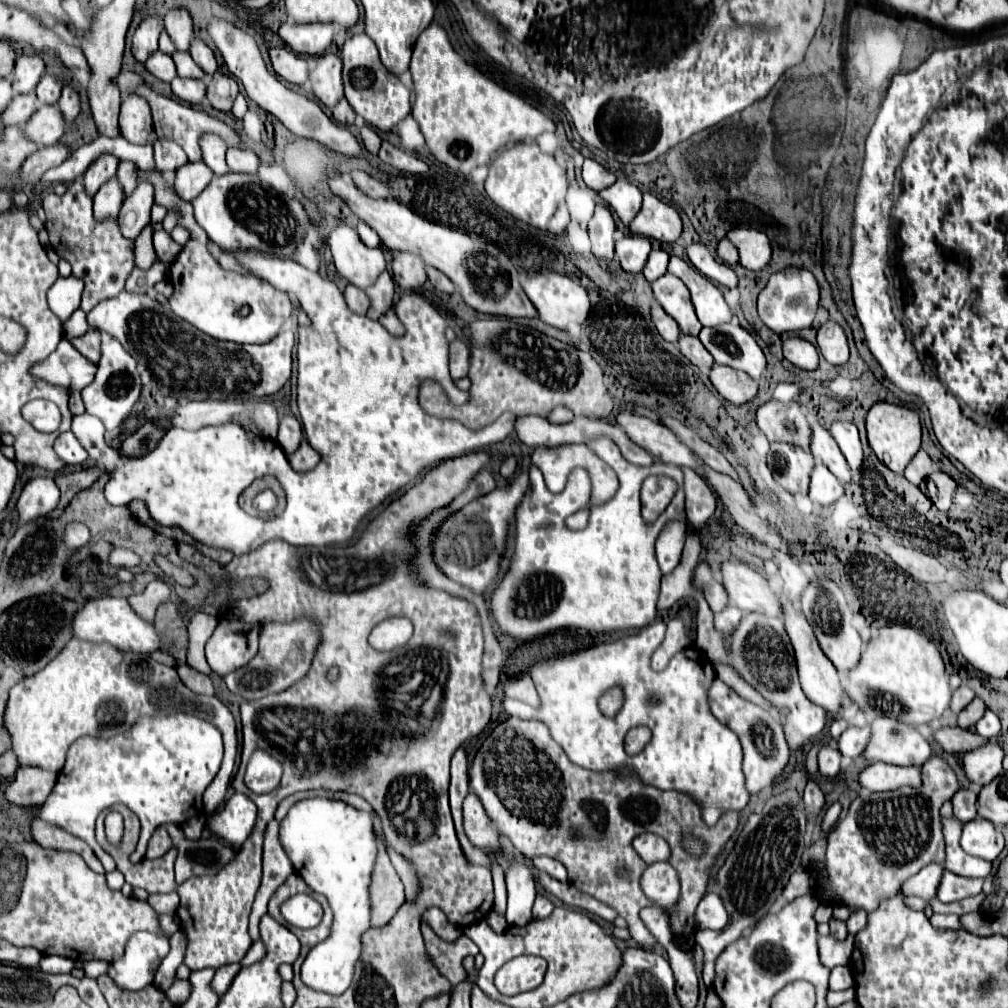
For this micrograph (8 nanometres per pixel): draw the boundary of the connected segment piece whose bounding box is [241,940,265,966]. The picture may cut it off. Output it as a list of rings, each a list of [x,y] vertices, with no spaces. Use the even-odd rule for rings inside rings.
[[[257,940],[257,942],[253,942],[253,946],[249,948],[249,954],[241,960],[241,966],[249,966],[249,964],[255,964],[259,958],[263,958],[265,956],[265,948],[263,948],[263,942],[261,940]]]

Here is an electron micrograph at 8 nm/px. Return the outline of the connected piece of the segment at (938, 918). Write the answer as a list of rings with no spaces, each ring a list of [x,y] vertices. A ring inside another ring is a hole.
[[[933,914],[929,920],[931,920],[931,924],[935,928],[951,928],[951,930],[959,930],[961,928],[959,916],[955,916],[955,914]]]

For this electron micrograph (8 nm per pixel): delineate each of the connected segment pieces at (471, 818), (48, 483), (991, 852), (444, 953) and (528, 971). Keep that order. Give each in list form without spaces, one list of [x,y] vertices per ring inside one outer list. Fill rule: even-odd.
[[[469,793],[463,802],[463,827],[469,842],[483,852],[499,850],[499,830],[489,820],[483,804],[474,793]]]
[[[39,476],[25,484],[19,500],[17,500],[17,512],[19,520],[35,520],[39,516],[49,514],[59,504],[59,488],[51,476]]]
[[[977,816],[975,820],[963,824],[961,834],[961,848],[983,860],[995,860],[1003,850],[1003,834],[991,822]]]
[[[421,920],[421,932],[429,960],[433,960],[437,970],[449,980],[452,986],[462,982],[467,976],[462,965],[463,958],[475,956],[479,952],[477,944],[465,934],[461,934],[459,940],[454,942],[439,940],[439,936],[423,920]]]
[[[539,956],[513,958],[495,974],[495,986],[503,994],[519,994],[525,990],[533,990],[543,982],[545,968],[547,964]]]

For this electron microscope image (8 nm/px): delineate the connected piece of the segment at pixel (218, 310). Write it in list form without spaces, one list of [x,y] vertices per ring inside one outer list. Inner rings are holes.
[[[139,170],[137,180],[147,180],[155,188],[155,204],[165,206],[167,210],[177,210],[179,214],[177,226],[187,228],[191,234],[175,262],[169,266],[169,278],[173,284],[173,296],[169,298],[171,310],[189,324],[193,324],[195,328],[199,328],[201,332],[211,334],[211,338],[231,340],[237,344],[265,344],[273,340],[279,334],[283,322],[293,312],[289,296],[261,278],[243,278],[235,272],[223,270],[207,248],[209,238],[195,222],[191,202],[181,200],[169,188],[159,170],[151,172]]]

